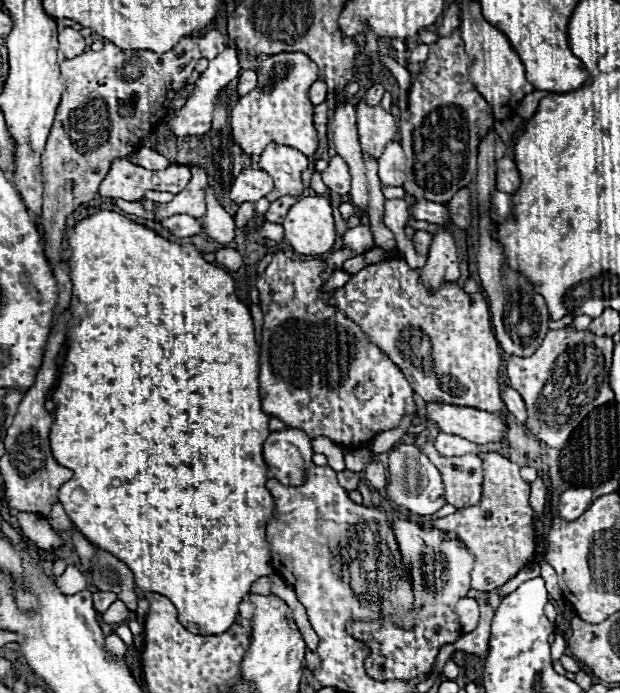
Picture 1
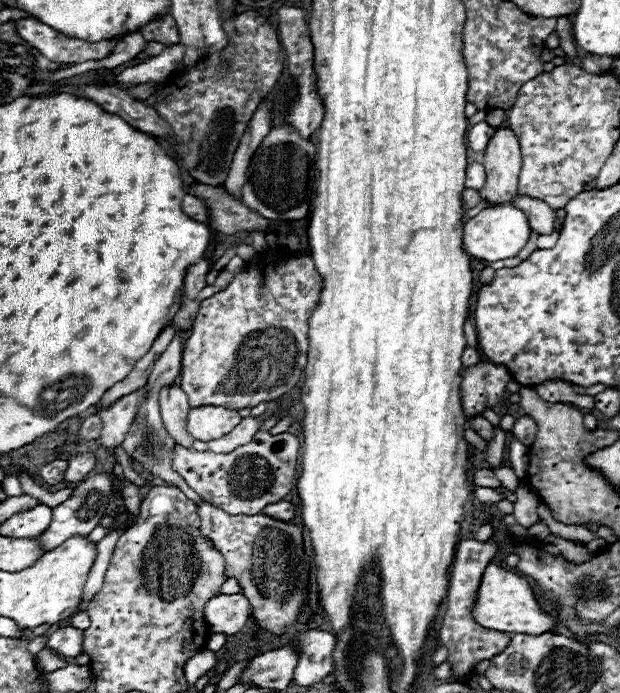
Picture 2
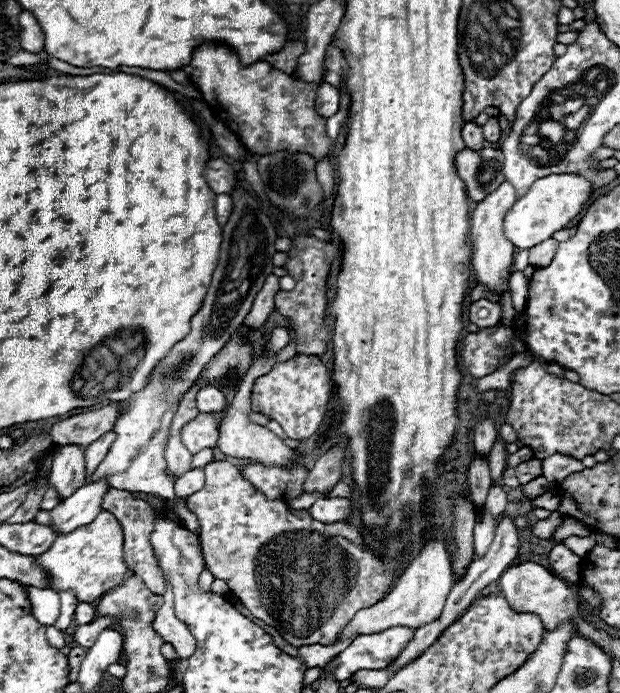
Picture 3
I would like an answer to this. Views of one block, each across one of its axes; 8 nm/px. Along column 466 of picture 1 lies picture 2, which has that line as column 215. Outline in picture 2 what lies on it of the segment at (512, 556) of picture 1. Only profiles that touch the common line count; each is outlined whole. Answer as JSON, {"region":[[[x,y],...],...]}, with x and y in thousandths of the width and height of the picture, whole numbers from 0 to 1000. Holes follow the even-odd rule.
{"region":[[[339,724],[319,727],[319,742],[326,750],[326,773],[342,779],[345,791],[361,802],[365,834],[381,834],[394,851],[406,880],[403,889],[439,918],[455,918],[484,895],[490,872],[500,866],[503,811],[490,791],[487,762],[429,742],[371,745]]]}

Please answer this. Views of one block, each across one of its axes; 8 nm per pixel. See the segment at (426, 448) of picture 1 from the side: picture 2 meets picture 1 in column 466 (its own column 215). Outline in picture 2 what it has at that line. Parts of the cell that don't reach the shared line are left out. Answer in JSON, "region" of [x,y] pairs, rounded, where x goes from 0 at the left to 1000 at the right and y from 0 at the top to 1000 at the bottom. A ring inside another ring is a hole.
{"region":[[[413,623],[413,632],[400,638],[400,644],[381,646],[374,655],[345,655],[345,652],[306,652],[294,644],[281,646],[281,670],[277,675],[303,696],[310,707],[332,724],[355,730],[361,739],[381,745],[419,742],[432,727],[452,724],[461,713],[477,701],[481,681],[481,658],[484,658],[484,635],[474,626],[448,626],[439,629],[432,623]]]}

